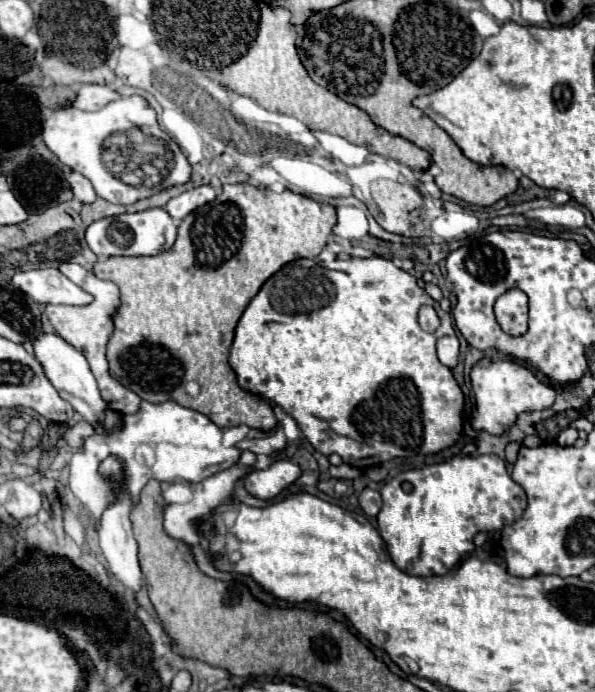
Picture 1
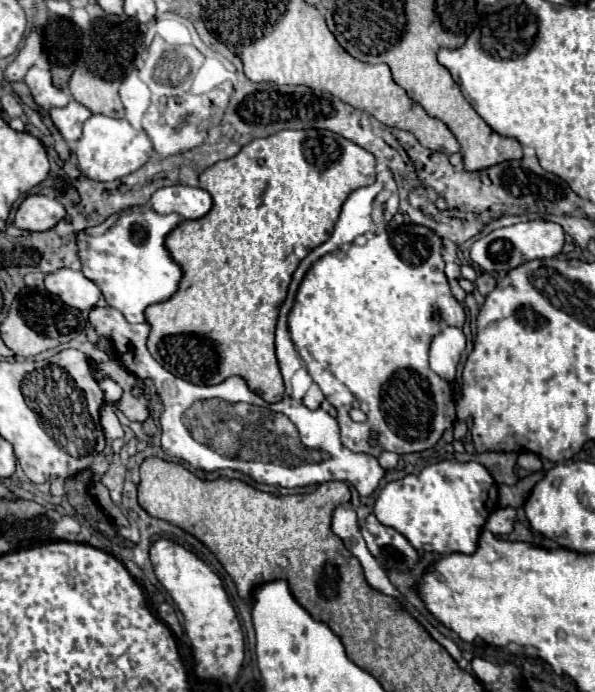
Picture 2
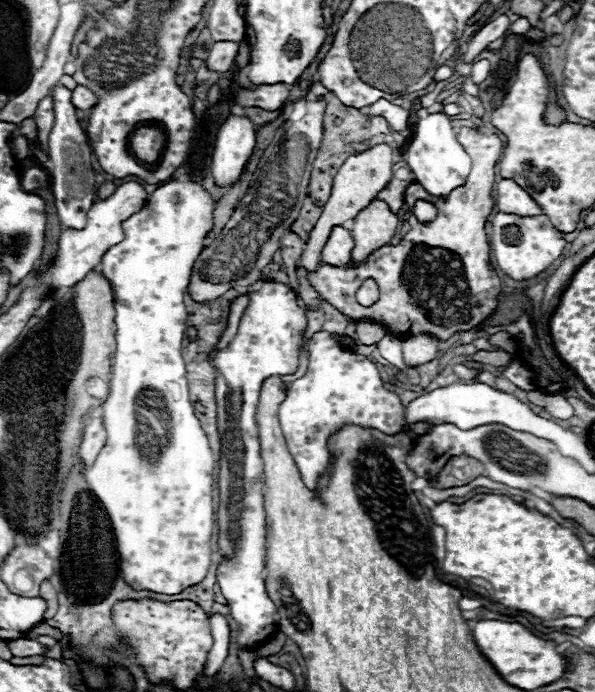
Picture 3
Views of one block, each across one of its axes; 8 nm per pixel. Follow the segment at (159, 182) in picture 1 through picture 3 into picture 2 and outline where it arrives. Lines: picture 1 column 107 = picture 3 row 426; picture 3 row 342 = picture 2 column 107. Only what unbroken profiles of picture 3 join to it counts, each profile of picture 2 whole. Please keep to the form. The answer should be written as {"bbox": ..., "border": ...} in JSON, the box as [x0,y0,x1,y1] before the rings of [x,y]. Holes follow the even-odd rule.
{"bbox":[76,114,152,182],"border":[[[94,114],[84,122],[84,134],[76,142],[76,156],[82,174],[90,180],[112,182],[142,168],[152,152],[152,142],[144,130],[136,132],[126,120]]]}

